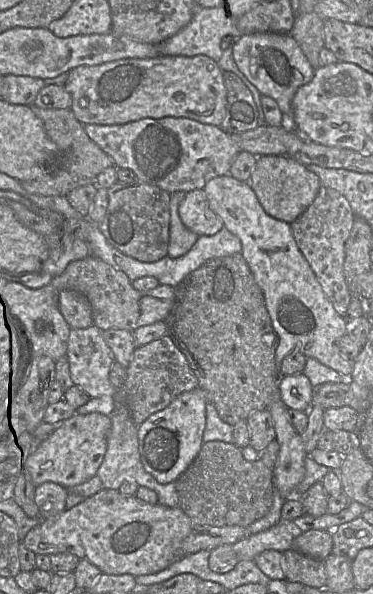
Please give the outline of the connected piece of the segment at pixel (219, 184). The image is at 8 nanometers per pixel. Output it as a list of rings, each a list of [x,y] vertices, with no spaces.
[[[230,174],[212,178],[206,183],[203,190],[210,209],[220,217],[224,228],[240,239],[242,244],[241,255],[247,262],[256,283],[263,292],[273,328],[279,337],[276,349],[278,372],[281,371],[283,359],[291,352],[299,351],[307,358],[315,358],[341,375],[350,377],[353,370],[353,362],[350,362],[340,353],[337,341],[350,331],[351,326],[336,312],[325,295],[315,273],[296,244],[290,224],[268,215],[249,182],[239,181]]]

